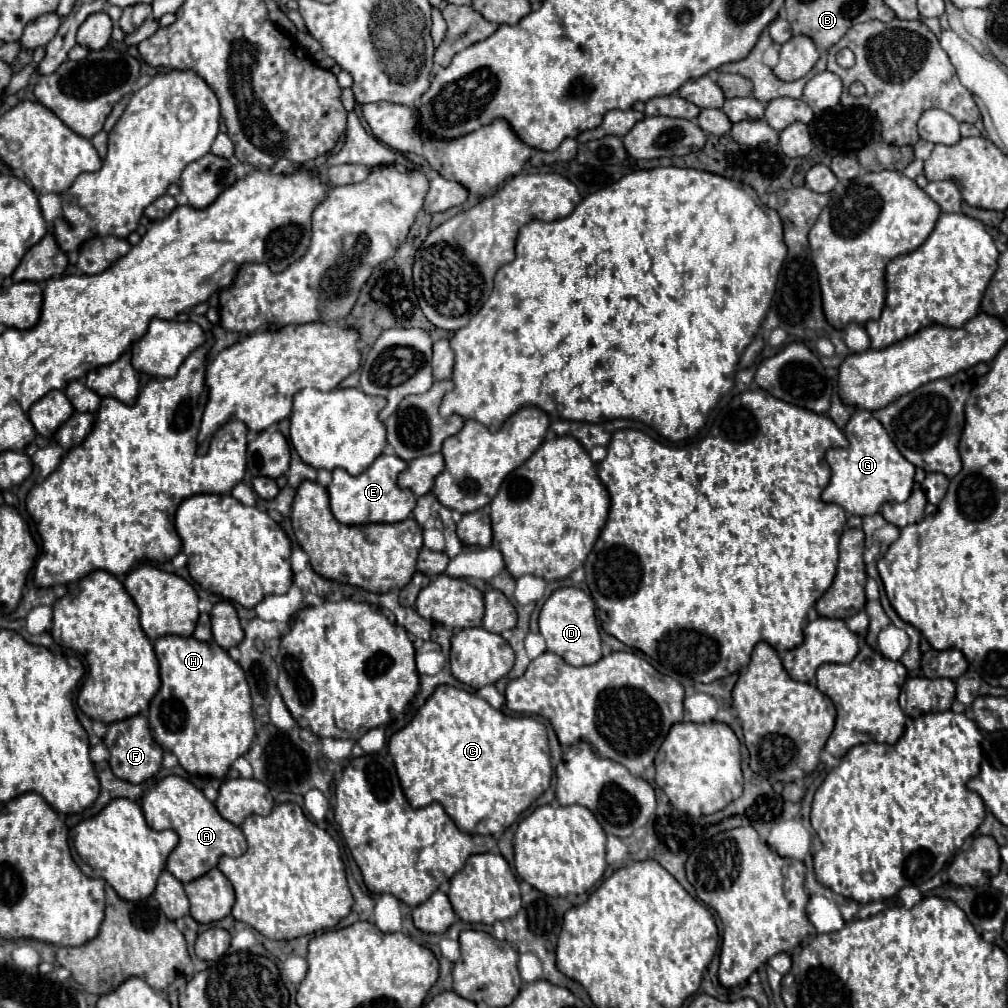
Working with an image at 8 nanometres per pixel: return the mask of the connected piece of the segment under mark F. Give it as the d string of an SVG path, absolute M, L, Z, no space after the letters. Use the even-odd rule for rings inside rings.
M133 715L129 719L117 721L117 723L109 723L107 725L107 733L103 737L105 747L109 749L111 757L109 757L109 765L113 769L113 773L117 777L123 777L125 781L147 781L151 779L159 767L161 767L161 759L163 759L163 749L155 743L151 729L149 729L149 721L145 715Z

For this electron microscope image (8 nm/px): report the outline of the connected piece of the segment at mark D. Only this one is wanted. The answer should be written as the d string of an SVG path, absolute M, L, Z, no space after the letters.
M561 587L551 593L539 613L539 631L547 641L547 649L563 657L573 667L591 665L601 659L601 637L595 619L595 603L577 587Z

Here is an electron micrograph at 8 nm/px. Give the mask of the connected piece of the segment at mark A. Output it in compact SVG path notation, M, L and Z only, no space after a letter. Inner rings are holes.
M167 775L159 779L141 799L141 807L147 819L147 825L155 831L173 829L179 835L177 847L171 851L167 859L167 869L181 881L193 881L213 869L221 855L239 857L245 853L247 843L241 833L241 827L229 823L219 815L215 805L197 789L191 781L179 775Z

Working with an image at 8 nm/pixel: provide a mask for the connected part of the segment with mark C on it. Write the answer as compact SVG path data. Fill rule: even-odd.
M439 685L415 717L391 735L389 753L411 805L427 807L437 801L447 809L455 825L467 833L503 833L551 783L551 755L545 725L533 717L505 715L475 693L453 685Z

